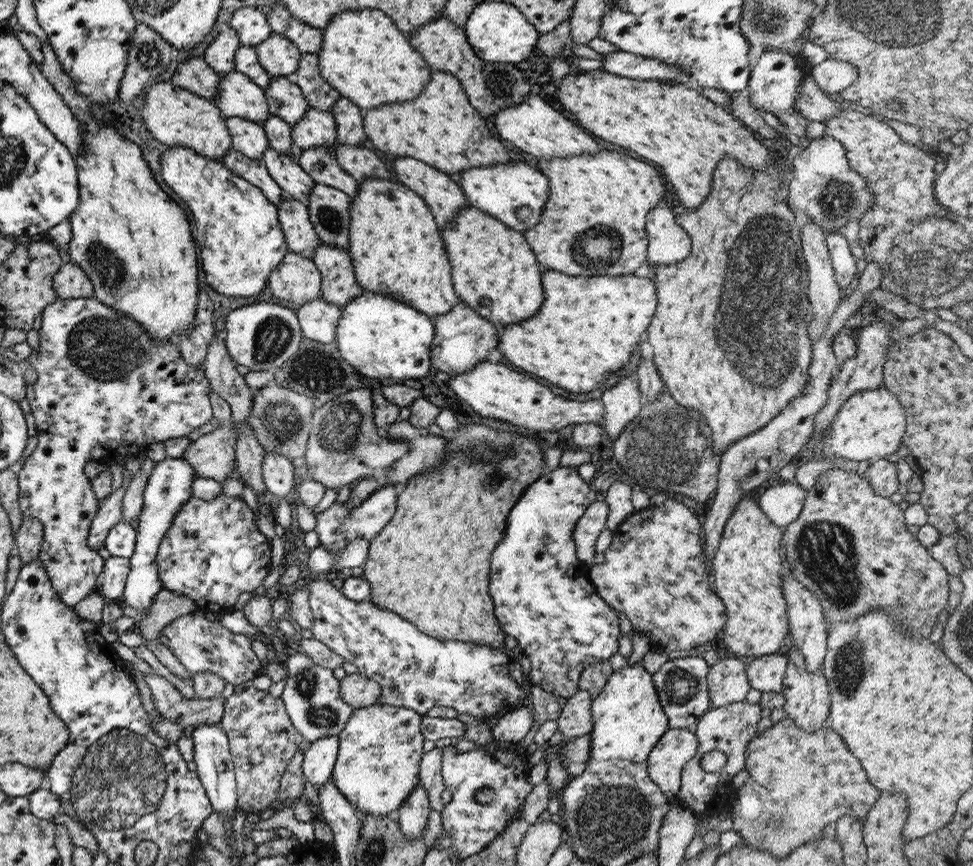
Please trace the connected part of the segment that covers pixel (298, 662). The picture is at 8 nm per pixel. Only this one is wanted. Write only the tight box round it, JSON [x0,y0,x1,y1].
[279,643,354,743]

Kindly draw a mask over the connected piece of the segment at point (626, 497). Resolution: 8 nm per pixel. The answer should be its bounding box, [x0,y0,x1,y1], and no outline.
[604,482,633,531]

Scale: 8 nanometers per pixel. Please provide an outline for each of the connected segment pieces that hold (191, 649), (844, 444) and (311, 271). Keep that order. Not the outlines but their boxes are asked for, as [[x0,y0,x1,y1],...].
[[160,609,264,686],[822,386,905,462],[266,252,320,305]]

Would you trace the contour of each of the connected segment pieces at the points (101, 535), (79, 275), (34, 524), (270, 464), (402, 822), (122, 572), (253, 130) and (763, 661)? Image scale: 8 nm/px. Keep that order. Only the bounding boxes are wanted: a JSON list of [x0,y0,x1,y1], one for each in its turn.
[[86,478,131,551],[52,262,94,299],[13,517,42,566],[261,450,293,497],[394,783,430,840],[99,556,130,601],[224,117,269,160],[746,653,786,693]]

